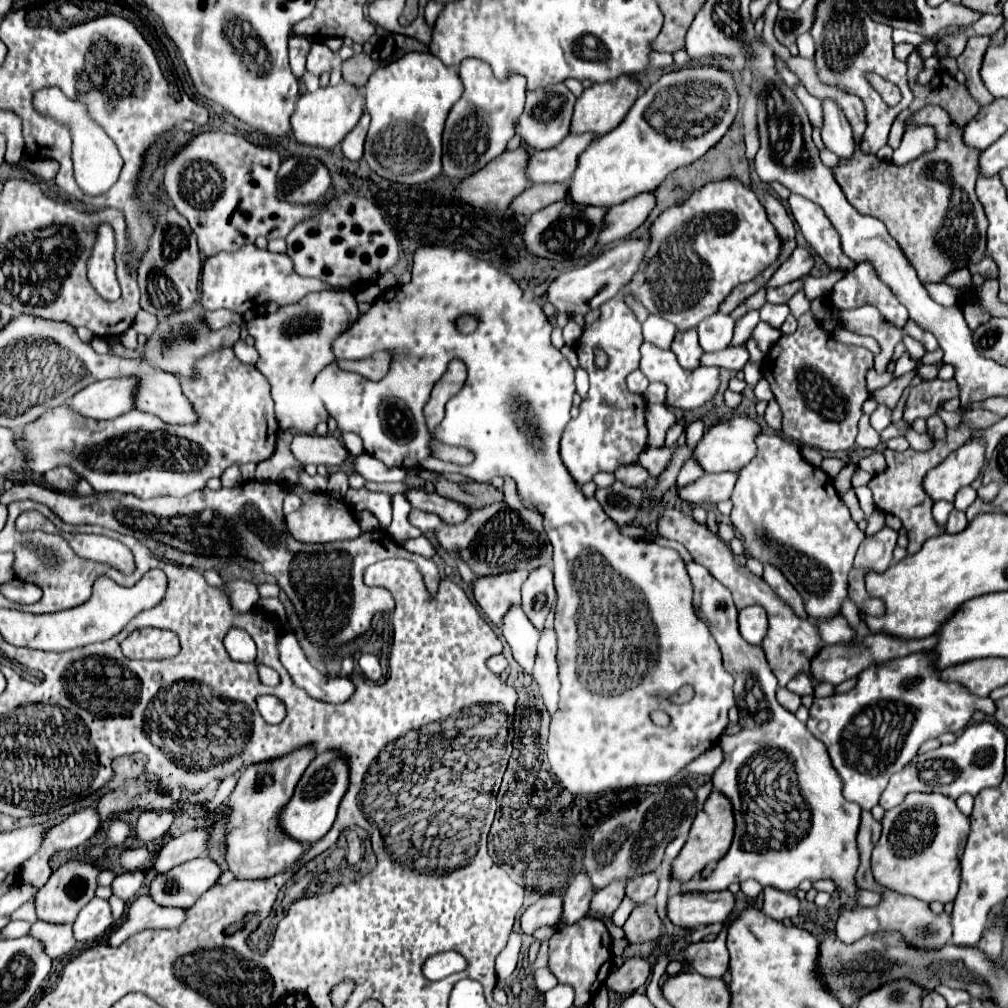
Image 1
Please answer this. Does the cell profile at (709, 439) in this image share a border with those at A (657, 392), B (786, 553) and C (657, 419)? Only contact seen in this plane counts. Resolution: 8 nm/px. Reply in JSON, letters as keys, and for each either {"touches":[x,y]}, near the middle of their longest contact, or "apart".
{"A":"apart","B":{"touches":[755,454]},"C":"apart"}

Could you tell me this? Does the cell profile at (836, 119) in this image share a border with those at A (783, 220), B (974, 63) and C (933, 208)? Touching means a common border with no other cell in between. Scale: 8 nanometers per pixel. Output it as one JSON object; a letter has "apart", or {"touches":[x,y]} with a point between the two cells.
{"A":"apart","B":"apart","C":{"touches":[853,155]}}

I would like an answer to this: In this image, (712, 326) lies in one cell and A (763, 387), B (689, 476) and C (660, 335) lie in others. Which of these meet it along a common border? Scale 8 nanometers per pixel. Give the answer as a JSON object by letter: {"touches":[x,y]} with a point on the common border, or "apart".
{"A":"apart","B":"apart","C":"apart"}

